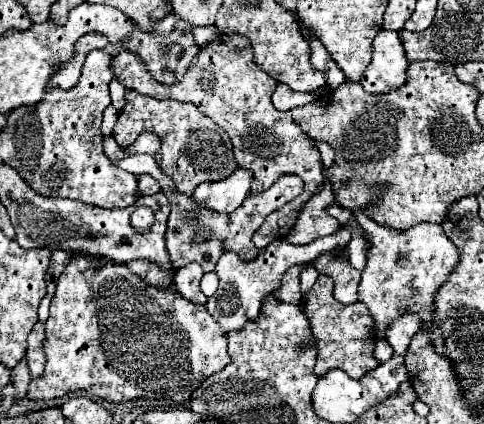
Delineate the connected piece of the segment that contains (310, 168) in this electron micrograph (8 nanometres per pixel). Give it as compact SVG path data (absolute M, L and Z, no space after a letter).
M217 28L217 38L207 42L199 50L185 78L171 86L155 82L147 66L143 66L143 60L137 54L131 54L129 50L123 50L115 56L113 72L127 88L135 88L137 92L157 100L171 98L177 102L191 102L199 108L201 114L213 118L215 124L229 134L237 166L253 172L251 194L259 194L271 188L273 182L277 182L277 178L283 174L295 174L303 180L303 194L297 196L297 200L285 204L281 210L267 216L263 226L255 232L253 244L259 250L267 248L273 240L285 238L305 202L309 202L309 198L323 188L325 178L319 150L315 150L311 138L307 138L307 134L293 122L289 112L279 112L271 104L271 94L277 82L253 62L253 54L251 50L247 50L247 38L239 38L239 34L231 34L231 38L227 38L227 34Z

